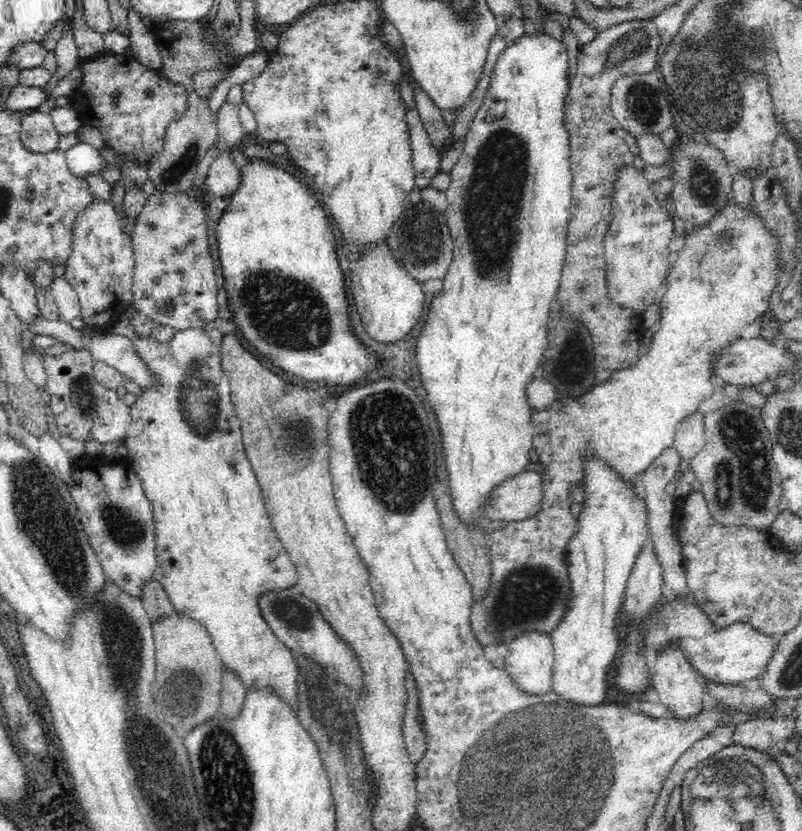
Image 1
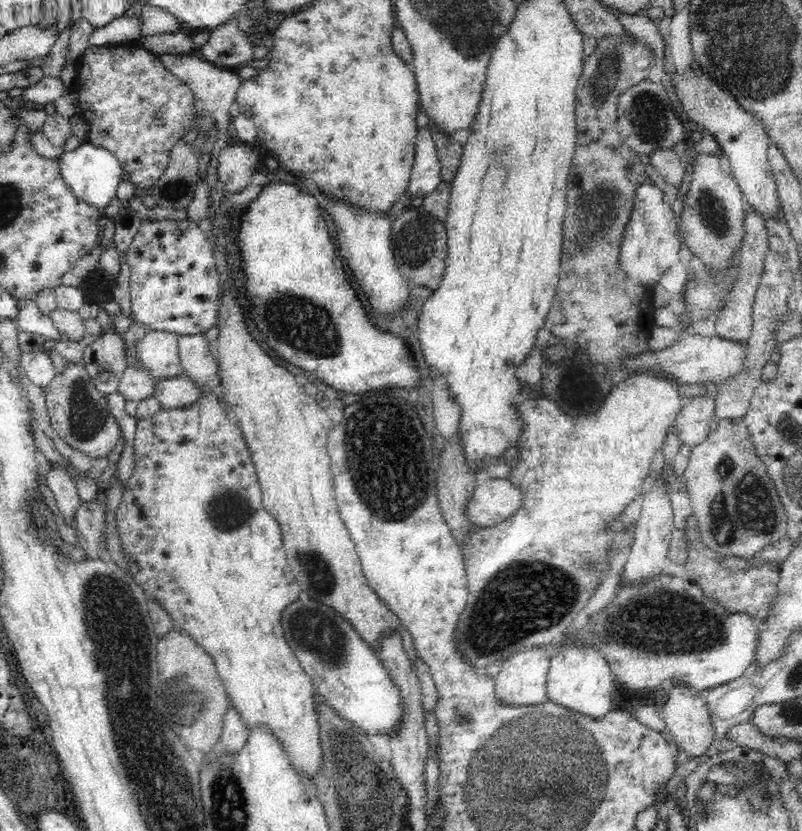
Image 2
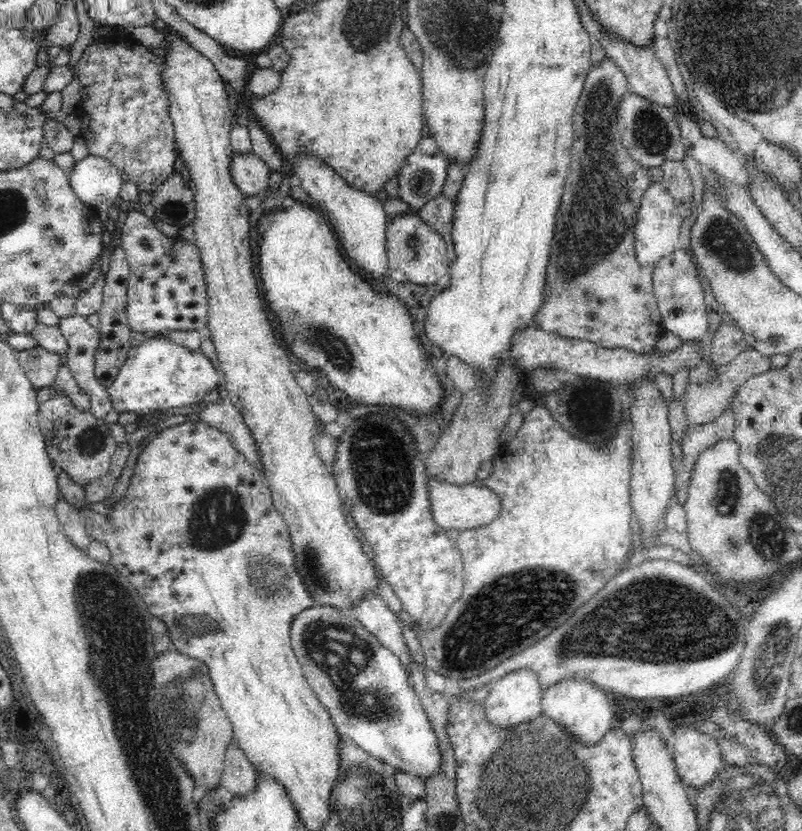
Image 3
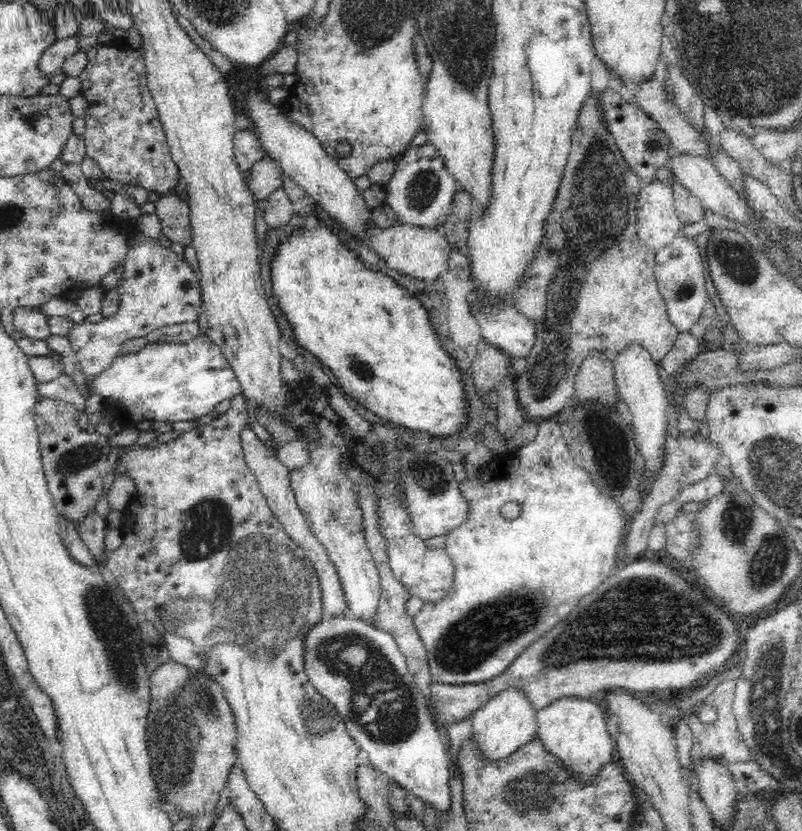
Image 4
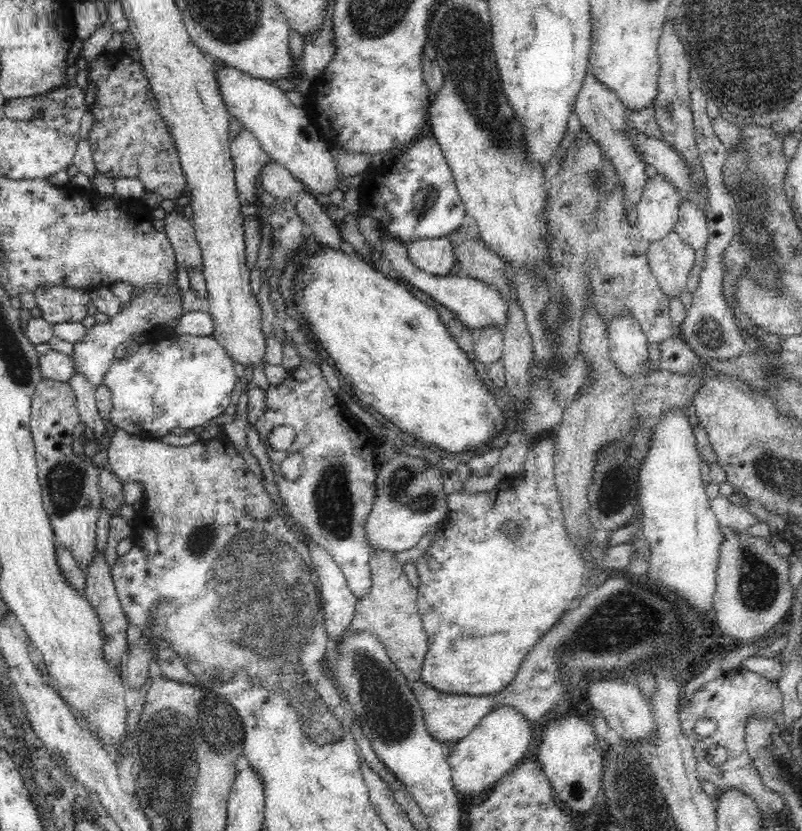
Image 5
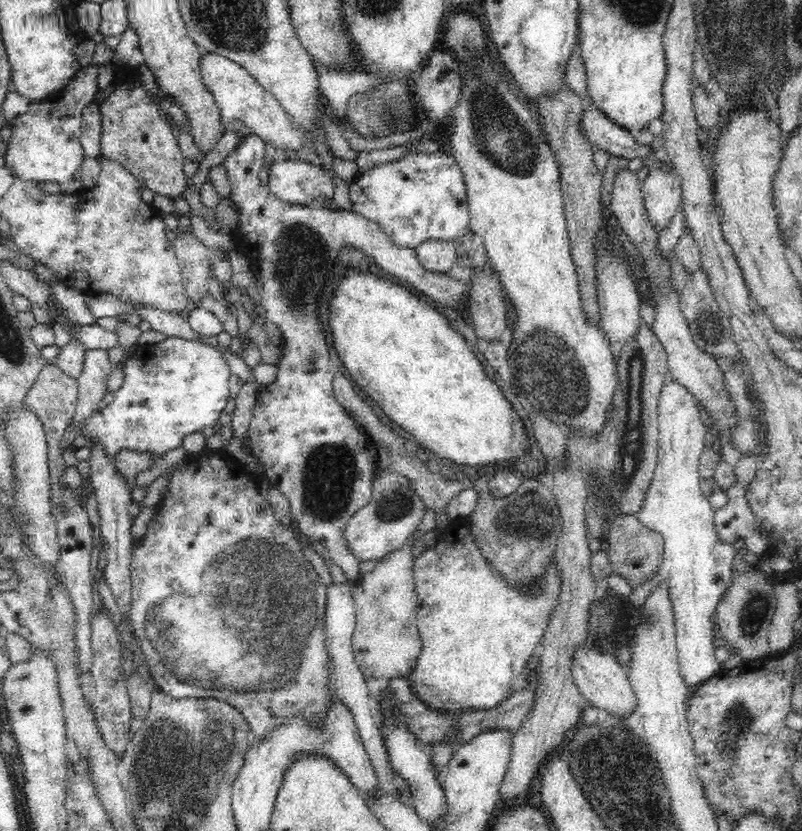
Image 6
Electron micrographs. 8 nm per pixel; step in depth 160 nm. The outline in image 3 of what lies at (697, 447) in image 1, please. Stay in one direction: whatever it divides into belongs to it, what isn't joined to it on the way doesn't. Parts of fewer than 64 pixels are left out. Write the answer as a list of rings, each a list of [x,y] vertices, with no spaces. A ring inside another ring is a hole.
[[[749,347],[732,358],[729,364],[718,372],[717,379],[701,385],[689,383],[684,401],[682,401],[683,411],[689,426],[700,426],[717,419],[729,406],[732,396],[736,394],[744,381],[771,369],[769,359],[770,356],[764,356],[759,350]]]

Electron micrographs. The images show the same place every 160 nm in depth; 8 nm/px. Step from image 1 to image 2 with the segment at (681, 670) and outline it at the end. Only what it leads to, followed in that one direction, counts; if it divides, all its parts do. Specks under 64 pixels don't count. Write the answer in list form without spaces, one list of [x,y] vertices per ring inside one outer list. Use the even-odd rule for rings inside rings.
[[[674,682],[672,690],[668,692],[668,700],[664,702],[661,714],[665,722],[666,732],[673,736],[673,741],[680,748],[680,751],[685,754],[685,758],[702,756],[714,744],[714,730],[706,700],[699,697],[691,688]]]

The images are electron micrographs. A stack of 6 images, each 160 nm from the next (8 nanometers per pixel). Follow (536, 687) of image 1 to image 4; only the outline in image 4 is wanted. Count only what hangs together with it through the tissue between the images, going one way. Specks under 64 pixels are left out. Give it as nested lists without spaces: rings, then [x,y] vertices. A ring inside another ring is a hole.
[[[508,688],[494,696],[492,700],[488,700],[474,714],[470,738],[477,743],[478,751],[482,753],[484,759],[491,761],[506,758],[536,738],[538,726],[536,713],[522,690]]]

